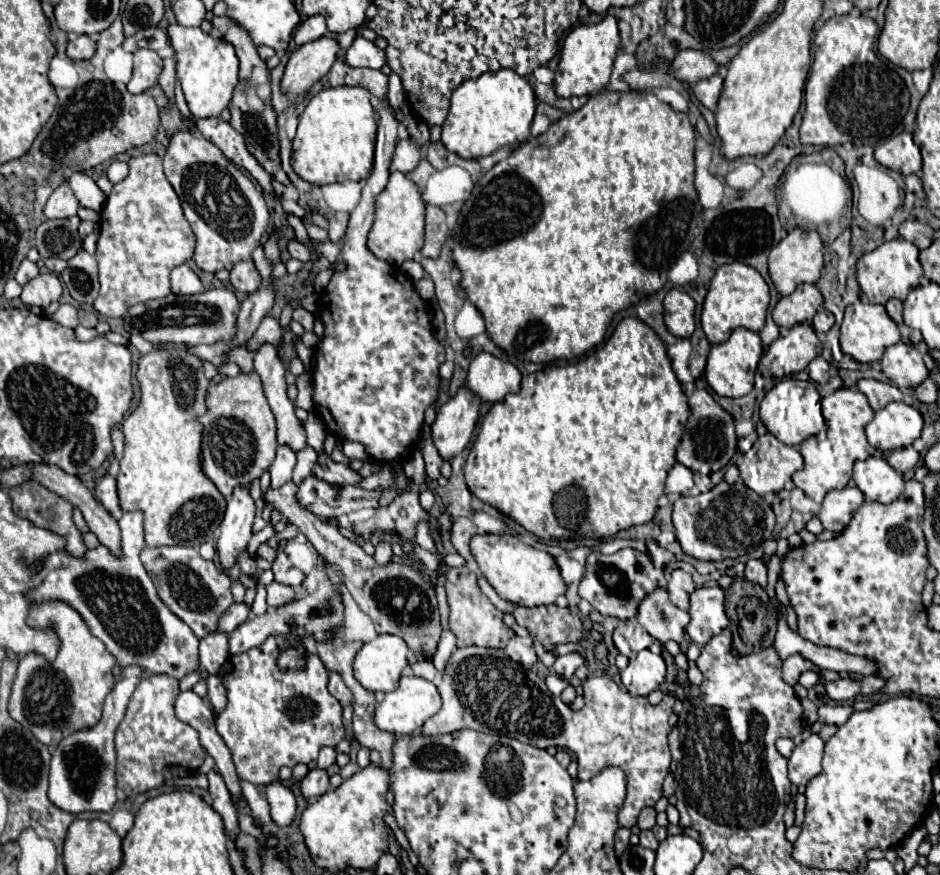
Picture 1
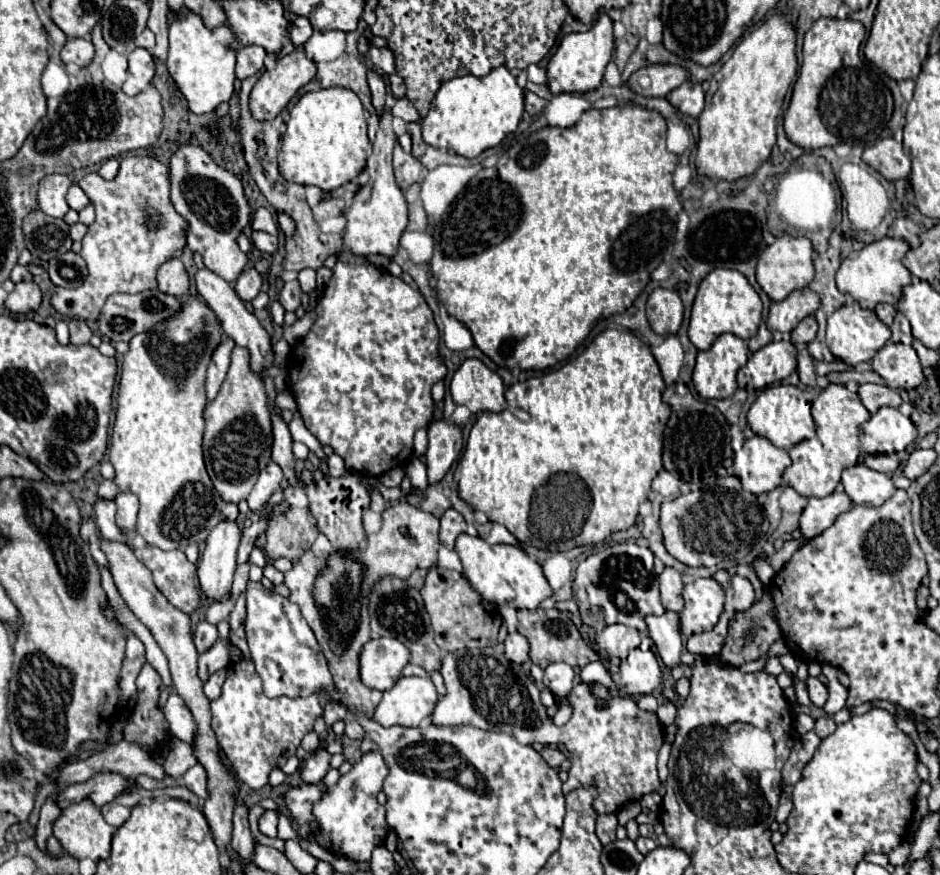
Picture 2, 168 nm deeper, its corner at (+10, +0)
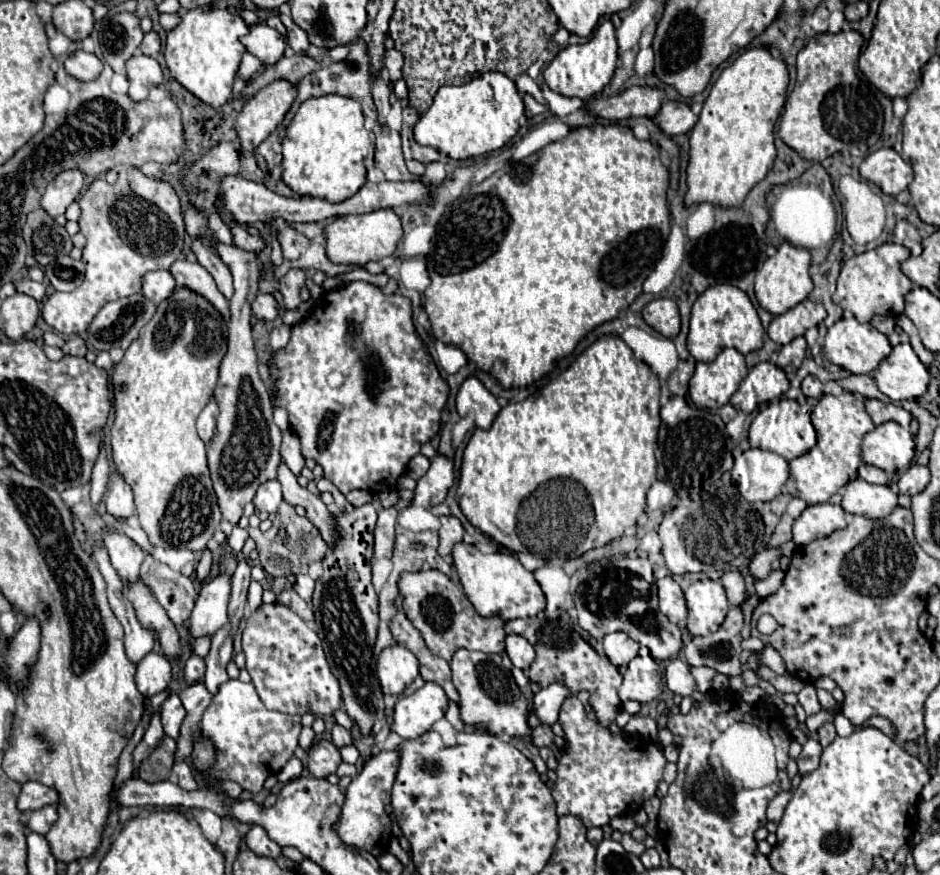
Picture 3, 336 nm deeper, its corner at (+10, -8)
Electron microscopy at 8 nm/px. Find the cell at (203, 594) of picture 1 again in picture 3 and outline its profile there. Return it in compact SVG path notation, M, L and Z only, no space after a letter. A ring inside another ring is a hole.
M152 555L144 557L140 577L154 591L156 599L162 603L162 607L168 611L168 617L176 625L182 625L190 619L194 601L198 597L196 585L190 577L172 571L166 563L160 563Z

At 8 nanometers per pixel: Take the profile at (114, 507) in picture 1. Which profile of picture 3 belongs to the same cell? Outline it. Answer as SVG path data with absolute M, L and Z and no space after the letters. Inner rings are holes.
M112 529L102 533L102 541L104 541L104 547L108 549L112 567L118 571L118 575L126 583L132 583L134 579L138 579L140 563L146 553L130 537Z

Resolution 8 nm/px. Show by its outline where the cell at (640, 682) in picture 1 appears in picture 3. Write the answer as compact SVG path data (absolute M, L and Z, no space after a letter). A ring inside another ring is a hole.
M638 655L630 661L626 673L624 673L624 683L618 689L618 695L622 701L638 701L638 703L648 703L660 697L664 689L664 669L658 665L650 655Z

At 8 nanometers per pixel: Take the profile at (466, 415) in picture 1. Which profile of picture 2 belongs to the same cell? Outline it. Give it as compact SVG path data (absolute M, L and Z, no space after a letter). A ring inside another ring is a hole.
M436 421L428 427L428 451L426 451L426 471L430 485L438 483L462 451L462 431L456 425Z

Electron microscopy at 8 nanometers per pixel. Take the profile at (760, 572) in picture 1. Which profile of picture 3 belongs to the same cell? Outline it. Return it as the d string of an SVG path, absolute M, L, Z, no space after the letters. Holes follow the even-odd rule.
M730 607L726 621L722 627L708 635L708 637L694 637L686 647L684 655L690 665L706 665L716 669L718 673L724 673L728 677L742 671L740 665L740 641L742 641L742 625L744 625L744 613L742 607Z

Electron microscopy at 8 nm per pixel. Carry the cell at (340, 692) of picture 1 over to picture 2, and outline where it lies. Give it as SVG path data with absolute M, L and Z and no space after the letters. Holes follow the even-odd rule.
M330 701L326 707L324 707L324 721L328 727L332 727L336 721L344 721L348 717L346 713L346 707L338 701Z

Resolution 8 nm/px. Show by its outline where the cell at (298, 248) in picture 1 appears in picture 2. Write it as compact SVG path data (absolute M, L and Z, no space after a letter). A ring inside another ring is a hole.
M252 231L252 243L254 243L254 247L258 249L258 251L262 251L262 253L276 253L276 249L278 249L278 239L274 237L274 235L268 235L268 233L264 233L264 231Z

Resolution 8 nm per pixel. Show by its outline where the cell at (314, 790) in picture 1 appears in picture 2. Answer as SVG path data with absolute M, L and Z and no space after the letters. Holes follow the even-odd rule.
M316 749L304 763L302 763L302 779L304 783L320 783L326 771L330 769L330 753L326 749Z

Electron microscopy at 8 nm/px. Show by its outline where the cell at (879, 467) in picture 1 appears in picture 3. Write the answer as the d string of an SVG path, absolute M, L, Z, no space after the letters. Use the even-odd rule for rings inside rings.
M858 477L842 489L842 507L854 515L884 519L896 505L896 493L888 485L872 485Z

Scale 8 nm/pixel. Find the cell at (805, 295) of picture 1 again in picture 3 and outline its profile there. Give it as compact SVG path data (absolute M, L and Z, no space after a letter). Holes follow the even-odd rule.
M804 299L802 303L798 303L790 311L776 315L772 319L772 323L768 327L768 337L778 345L786 345L794 337L804 335L806 329L822 323L824 317L826 317L826 309L820 303L816 305L810 299Z

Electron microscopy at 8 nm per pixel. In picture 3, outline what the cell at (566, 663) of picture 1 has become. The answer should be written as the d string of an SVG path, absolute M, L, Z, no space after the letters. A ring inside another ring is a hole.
M558 681L550 683L534 695L534 713L544 725L552 725L558 721L558 713L566 697L570 697L570 689L566 685Z

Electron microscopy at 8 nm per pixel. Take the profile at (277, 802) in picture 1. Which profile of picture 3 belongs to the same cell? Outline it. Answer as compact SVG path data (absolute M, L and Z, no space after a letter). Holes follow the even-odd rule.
M254 825L254 827L250 829L250 833L246 835L246 843L248 843L248 847L250 847L254 853L266 855L266 857L272 857L272 859L276 859L276 857L282 853L282 847L280 847L276 841L272 841L272 839L268 837L266 829L260 827L260 825Z

